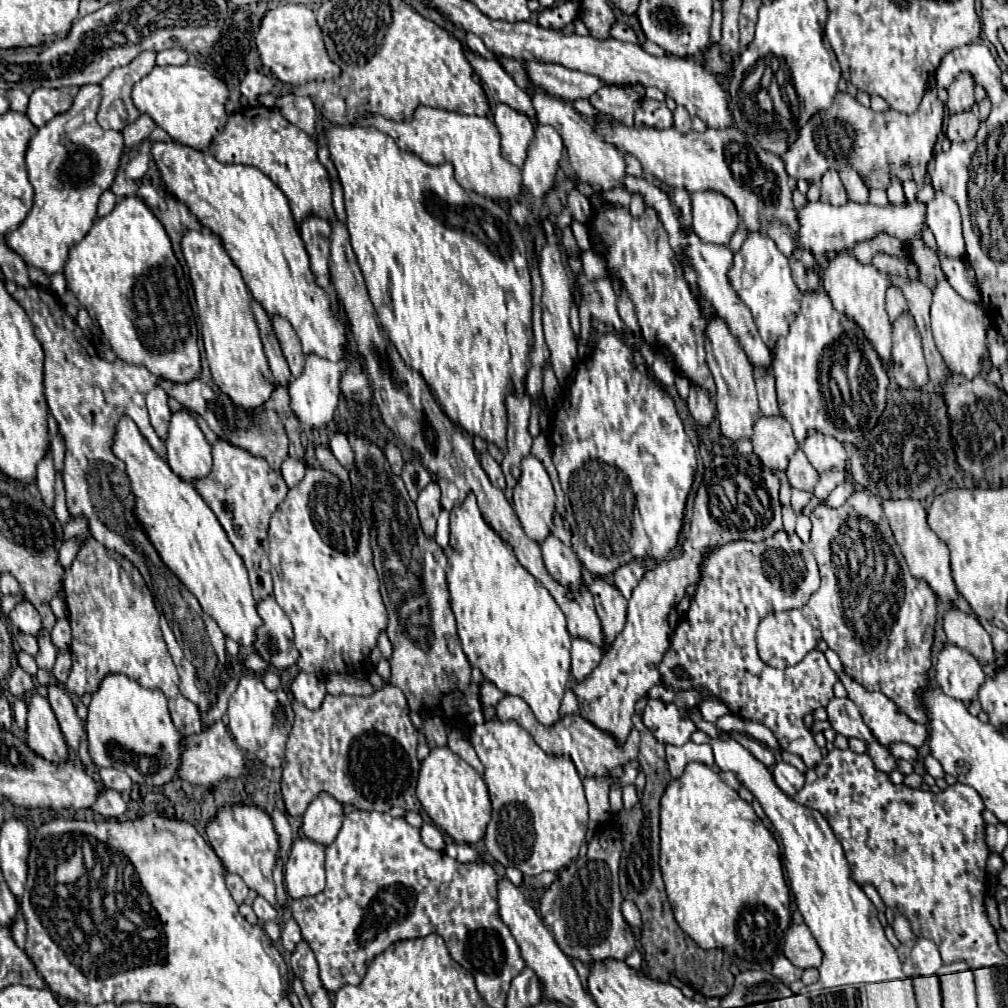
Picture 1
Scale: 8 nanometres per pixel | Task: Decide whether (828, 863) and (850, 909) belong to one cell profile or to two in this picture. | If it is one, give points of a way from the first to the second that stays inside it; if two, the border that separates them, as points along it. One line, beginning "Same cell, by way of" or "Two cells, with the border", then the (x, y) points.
Same cell, by way of (845, 897)

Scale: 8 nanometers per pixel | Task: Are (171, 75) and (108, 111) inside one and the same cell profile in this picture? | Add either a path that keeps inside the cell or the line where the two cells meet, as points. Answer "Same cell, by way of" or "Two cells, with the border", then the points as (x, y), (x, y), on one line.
Two cells, with the border (142, 113), (133, 102), (132, 89), (156, 65)

